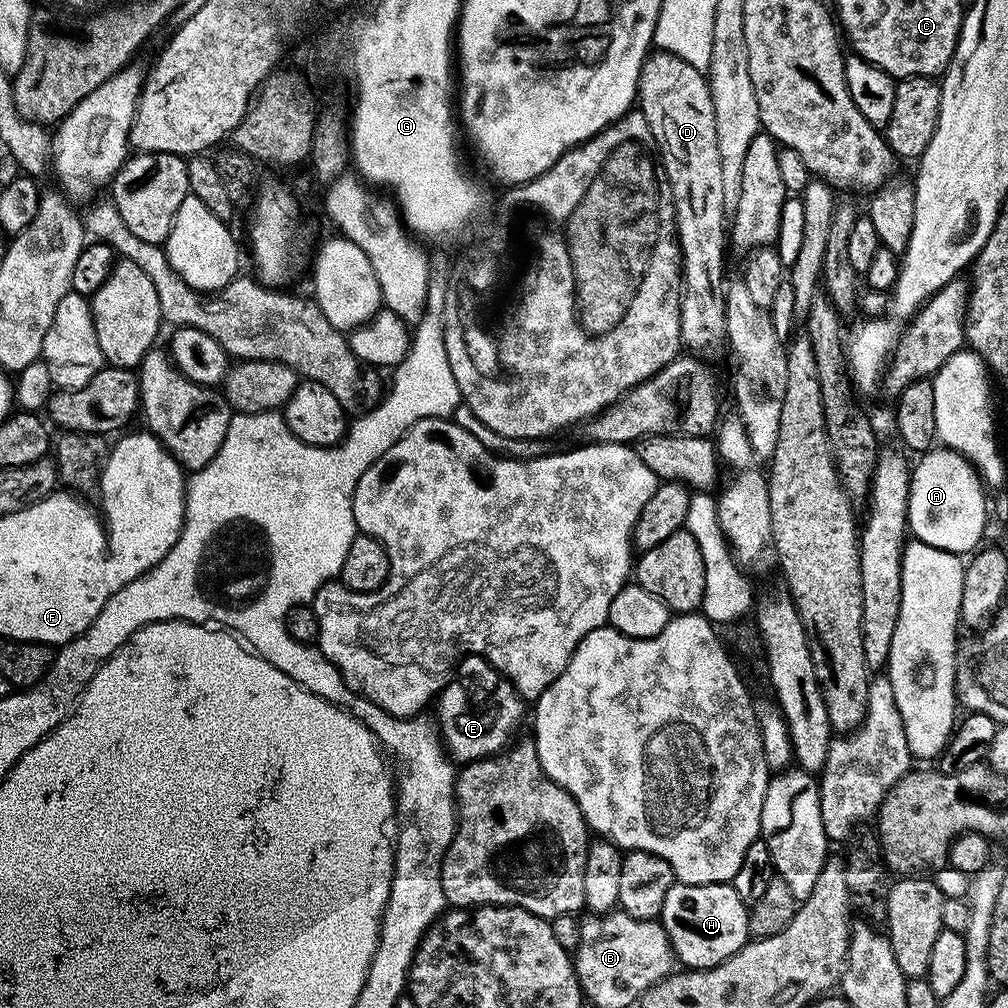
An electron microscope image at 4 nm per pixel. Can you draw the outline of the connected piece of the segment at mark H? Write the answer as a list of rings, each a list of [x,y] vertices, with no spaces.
[[[673,883],[658,917],[663,924],[676,959],[685,969],[712,968],[730,958],[743,944],[748,943],[749,905],[726,884]]]

